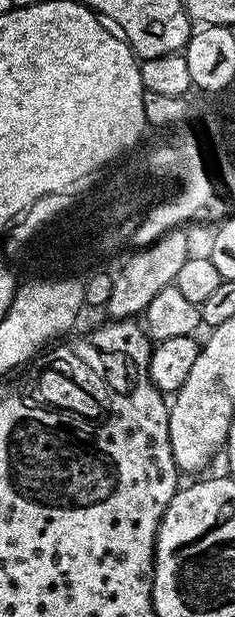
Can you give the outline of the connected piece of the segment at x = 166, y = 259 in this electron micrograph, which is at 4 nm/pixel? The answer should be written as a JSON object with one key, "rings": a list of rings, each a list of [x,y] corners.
{"rings":[[[179,228],[168,231],[150,246],[135,249],[134,255],[119,268],[118,274],[113,275],[112,296],[106,301],[105,313],[110,313],[107,315],[114,320],[130,320],[146,311],[152,296],[171,285],[180,267],[189,260],[187,239],[186,230]]]}

